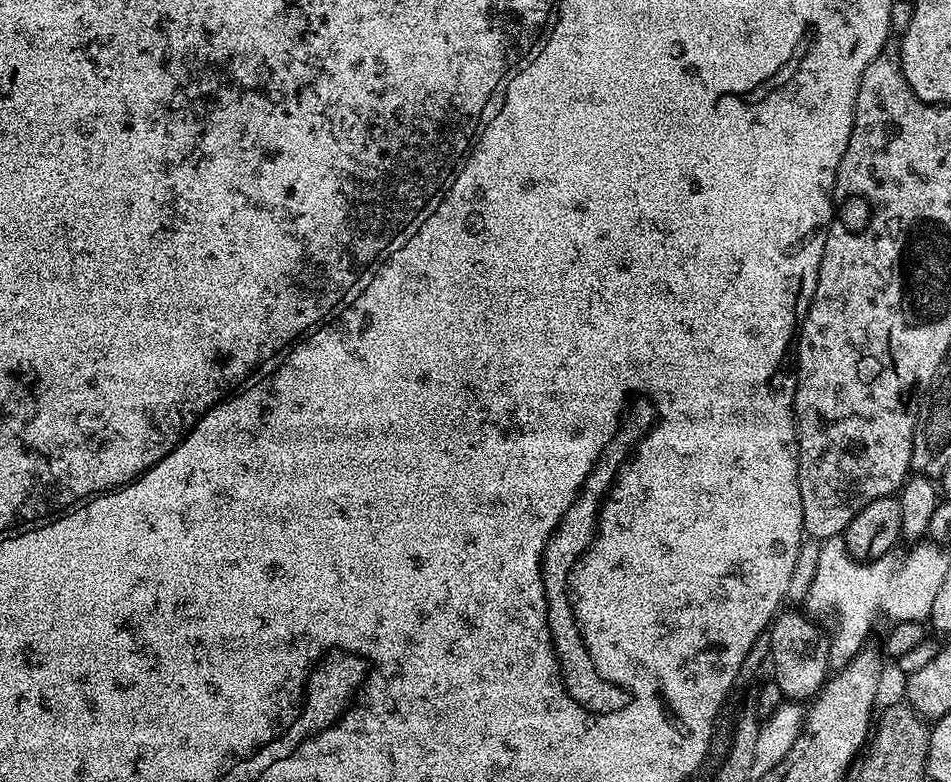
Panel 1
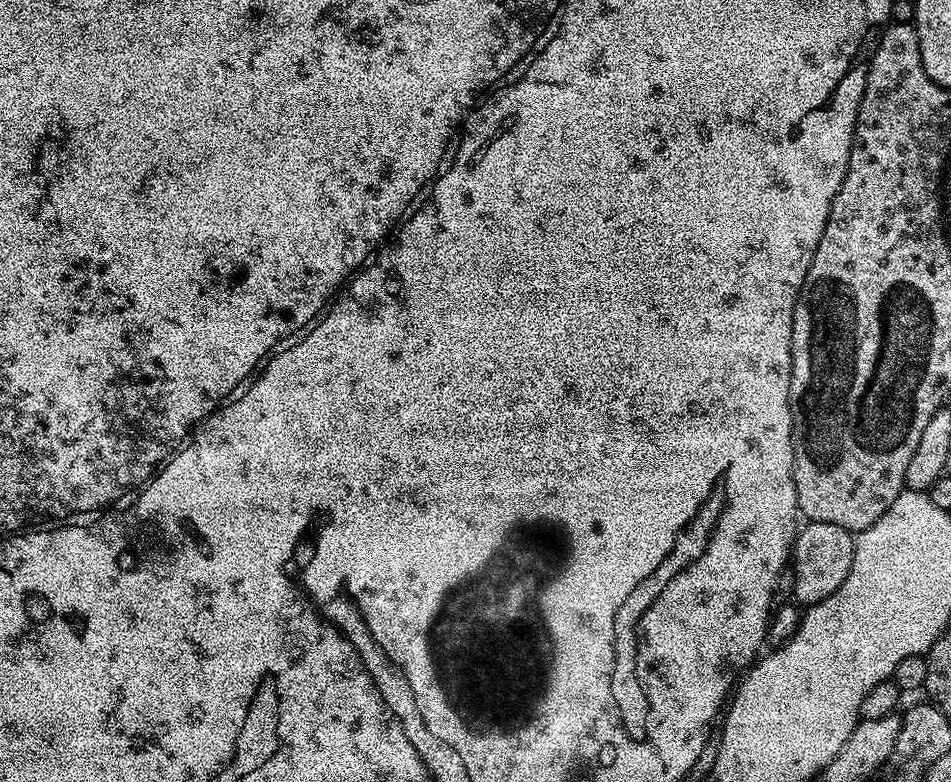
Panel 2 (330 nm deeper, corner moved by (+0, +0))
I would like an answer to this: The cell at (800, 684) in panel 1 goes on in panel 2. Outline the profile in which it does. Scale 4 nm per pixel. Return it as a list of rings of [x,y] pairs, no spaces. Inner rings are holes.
[[[830,522],[805,523],[796,533],[790,557],[790,567],[796,575],[793,588],[795,603],[811,606],[830,598],[830,594],[846,582],[846,574],[850,574],[850,566],[854,562],[855,549],[853,533],[842,530],[842,526],[830,526]]]

